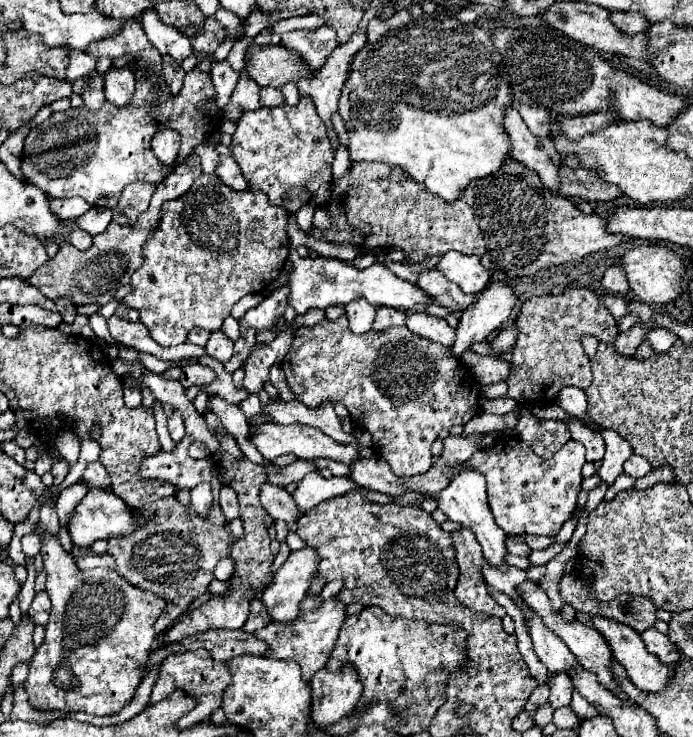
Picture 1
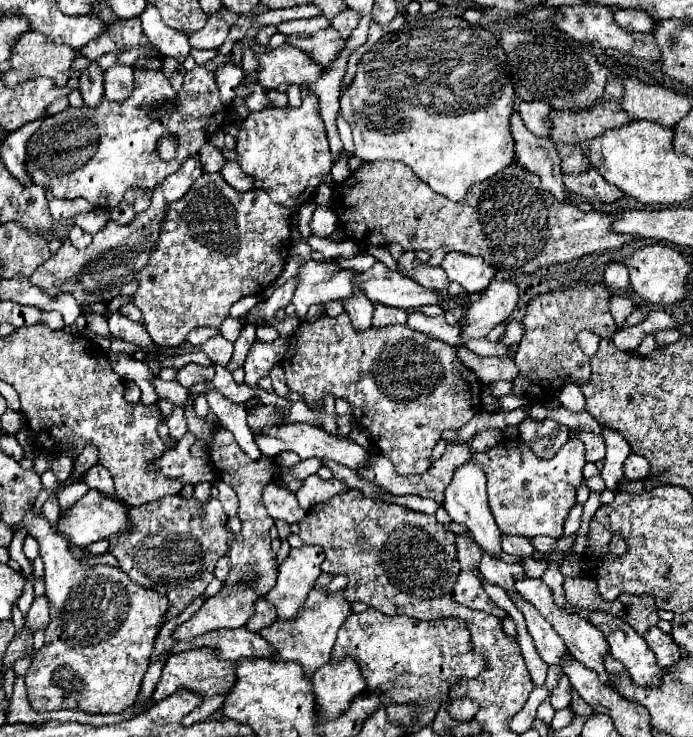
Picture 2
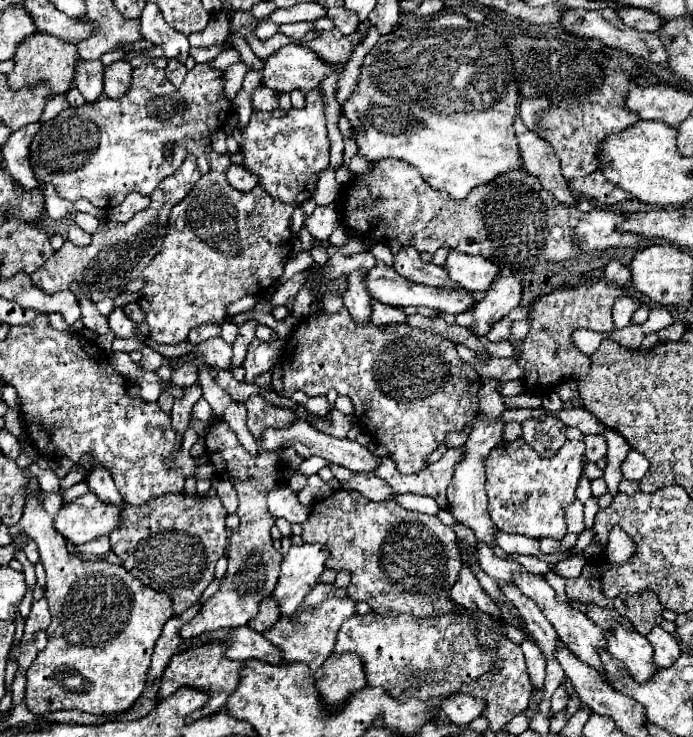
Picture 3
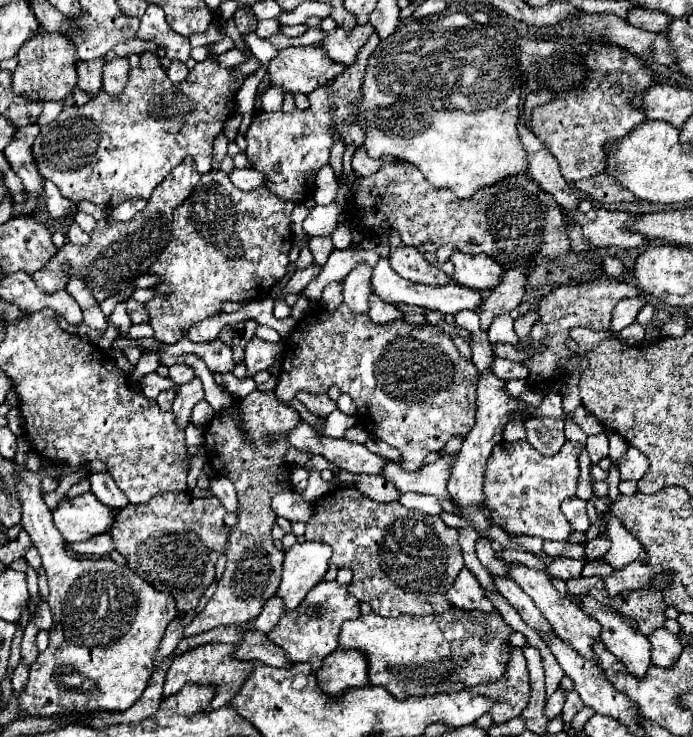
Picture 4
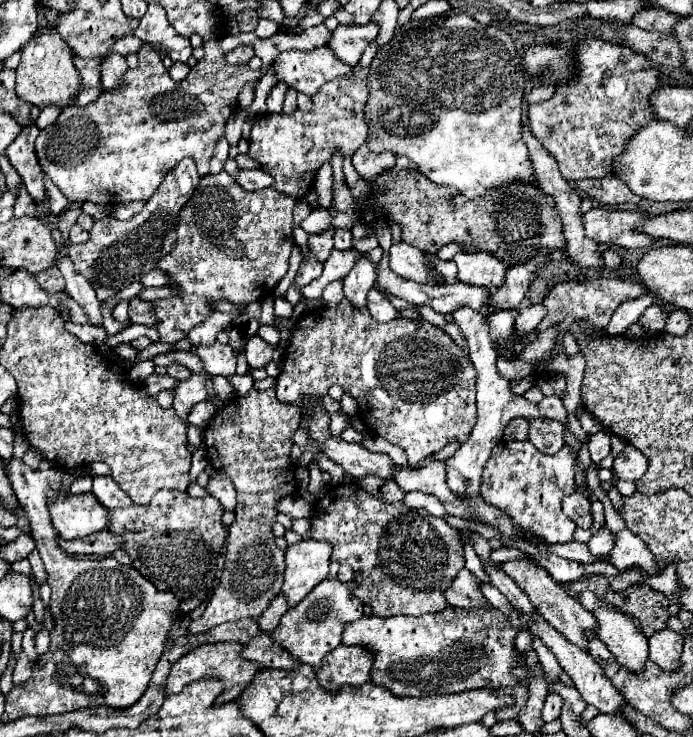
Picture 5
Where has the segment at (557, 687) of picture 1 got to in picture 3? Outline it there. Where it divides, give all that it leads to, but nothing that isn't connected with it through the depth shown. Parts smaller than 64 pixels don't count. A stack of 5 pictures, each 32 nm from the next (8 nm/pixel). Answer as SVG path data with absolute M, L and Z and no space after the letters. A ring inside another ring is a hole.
M562 682L562 684L560 684L560 688L552 694L552 700L550 700L552 712L556 714L556 712L564 710L564 708L566 708L566 704L568 704L568 700L570 700L570 694L568 694L568 690L566 690L566 684Z

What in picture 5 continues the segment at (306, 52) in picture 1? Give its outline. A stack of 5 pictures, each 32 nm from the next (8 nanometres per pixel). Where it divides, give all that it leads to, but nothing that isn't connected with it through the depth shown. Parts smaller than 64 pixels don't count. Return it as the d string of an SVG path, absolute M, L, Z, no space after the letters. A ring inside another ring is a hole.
M368 22L364 26L358 26L358 24L344 26L344 24L340 24L334 30L334 34L330 34L330 40L328 40L326 46L332 50L332 54L340 62L354 66L360 60L360 54L364 52L364 48L376 36L378 36L378 28L372 22Z

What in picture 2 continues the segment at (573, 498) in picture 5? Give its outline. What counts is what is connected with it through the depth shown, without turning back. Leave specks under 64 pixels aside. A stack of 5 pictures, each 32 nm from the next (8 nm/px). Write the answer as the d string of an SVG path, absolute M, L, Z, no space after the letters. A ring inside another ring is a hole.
M576 504L574 508L572 508L572 514L566 518L566 524L564 524L564 534L562 534L562 538L568 538L568 536L572 536L578 528L580 528L580 516L582 516L582 506L580 504Z

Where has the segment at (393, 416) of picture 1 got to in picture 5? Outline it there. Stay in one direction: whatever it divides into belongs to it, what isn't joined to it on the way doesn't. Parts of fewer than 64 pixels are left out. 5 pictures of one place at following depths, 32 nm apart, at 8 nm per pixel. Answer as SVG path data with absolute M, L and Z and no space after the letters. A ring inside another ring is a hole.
M342 300L336 308L326 308L326 310L312 310L308 312L308 316L300 318L296 322L296 328L292 332L292 338L288 340L286 346L286 356L284 356L284 364L282 364L282 372L276 378L276 396L280 402L296 402L300 400L300 396L312 396L312 398L322 398L328 394L328 388L332 384L338 384L344 388L344 392L348 392L356 402L358 402L358 416L362 416L362 422L368 426L371 433L388 440L390 444L402 448L408 456L408 468L418 468L418 464L428 456L434 454L438 450L442 450L450 440L468 440L470 432L472 432L472 424L476 424L476 368L472 366L470 358L452 342L452 338L438 326L428 324L426 320L406 320L406 318L396 318L392 322L384 322L384 324L376 324L376 320L372 320L372 316L368 316L368 310L364 312L356 312L356 308L348 306L348 300Z

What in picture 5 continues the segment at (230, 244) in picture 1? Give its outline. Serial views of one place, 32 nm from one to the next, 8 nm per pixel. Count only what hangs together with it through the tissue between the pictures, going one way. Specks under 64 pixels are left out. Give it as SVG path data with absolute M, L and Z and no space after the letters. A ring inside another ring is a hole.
M226 172L206 174L200 178L198 190L184 204L176 222L176 244L168 256L162 256L156 268L164 270L168 276L168 286L178 288L178 296L166 300L154 300L152 310L156 316L156 330L160 334L160 342L176 344L182 340L190 328L200 324L206 316L214 312L214 306L222 300L234 304L250 304L262 296L266 296L288 272L288 258L294 248L292 236L292 208L296 200L288 200L288 196L278 196L272 188L262 188L254 192L240 190L234 184L232 176Z

